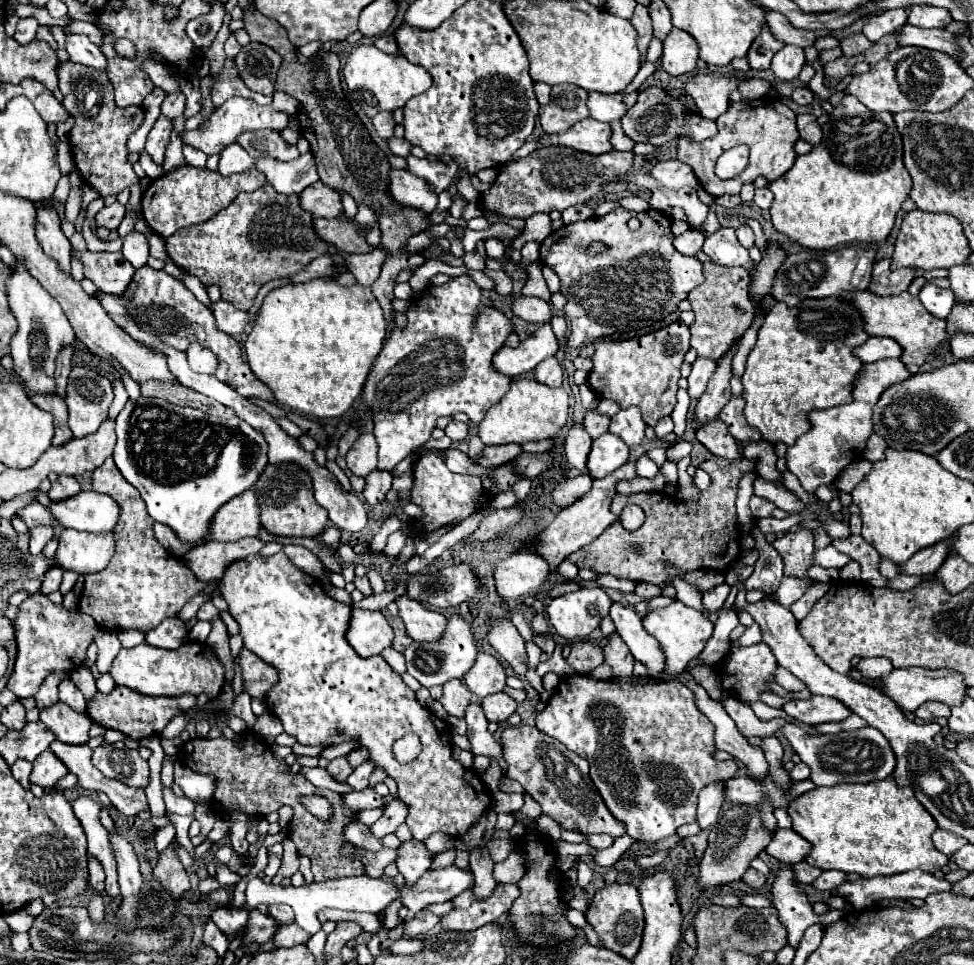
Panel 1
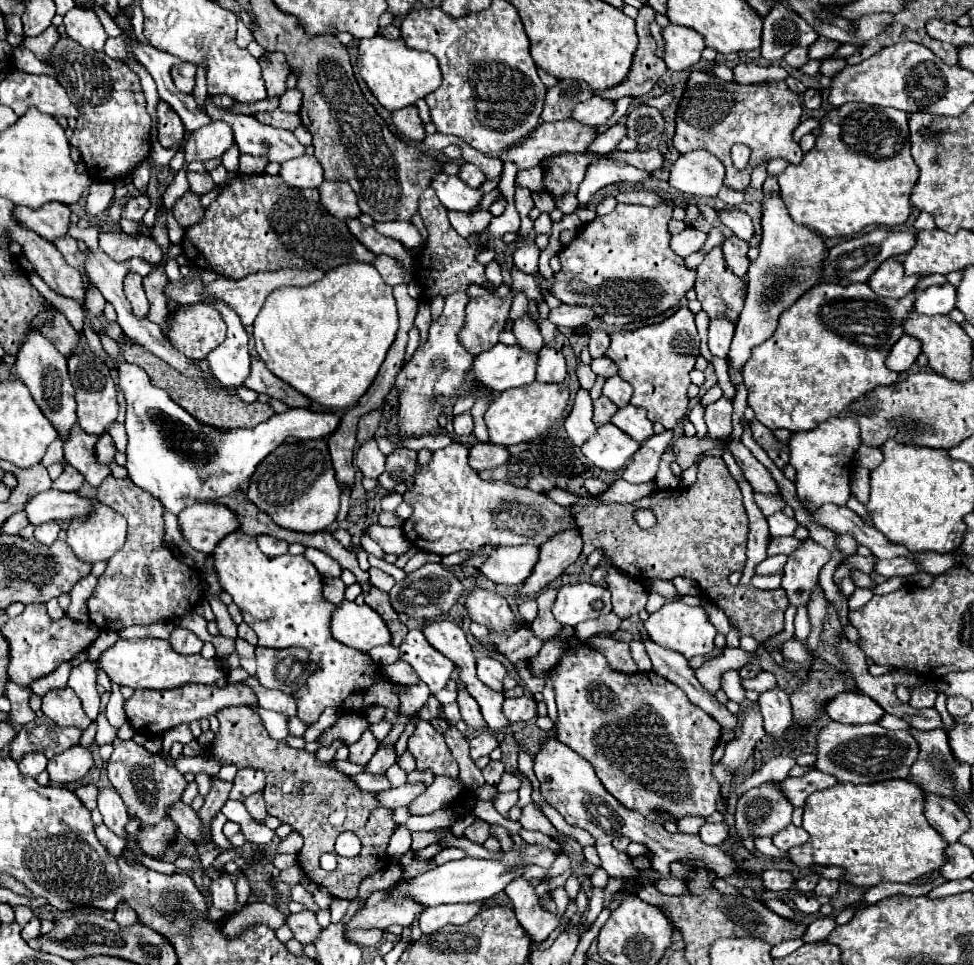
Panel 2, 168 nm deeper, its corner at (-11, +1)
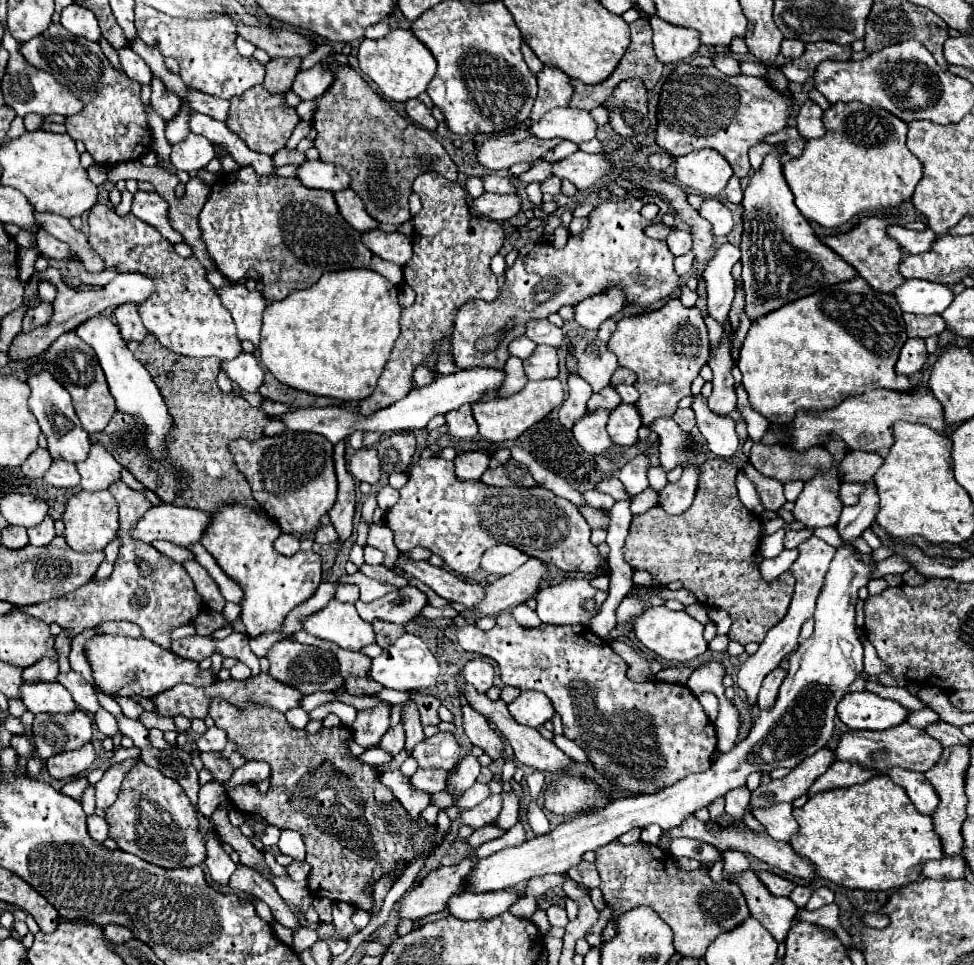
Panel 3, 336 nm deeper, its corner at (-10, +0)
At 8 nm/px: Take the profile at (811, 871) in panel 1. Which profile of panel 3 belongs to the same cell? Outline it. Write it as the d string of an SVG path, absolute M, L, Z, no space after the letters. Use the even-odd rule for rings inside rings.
M796 886L796 888L794 888L794 892L790 894L792 902L794 902L798 908L804 908L804 906L806 906L806 902L810 900L810 896L812 896L812 890L810 890L808 886Z

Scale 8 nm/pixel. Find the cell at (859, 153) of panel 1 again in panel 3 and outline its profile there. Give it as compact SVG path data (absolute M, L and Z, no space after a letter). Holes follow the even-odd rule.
M838 102L838 104L832 104L828 110L824 110L822 122L826 126L826 134L822 138L818 138L818 140L808 140L802 156L798 156L798 158L794 158L794 160L790 160L790 162L784 164L786 182L788 182L788 186L790 186L792 194L794 194L794 202L798 206L798 210L804 214L806 220L814 220L814 222L818 222L820 226L826 226L826 228L836 228L840 224L846 224L856 214L870 214L870 212L876 212L876 210L882 210L882 208L896 208L902 202L910 200L910 196L912 196L918 180L922 178L922 162L906 148L906 124L900 118L892 116L890 112L886 112L882 108L868 108L866 104L860 104L860 102L852 102L852 104Z

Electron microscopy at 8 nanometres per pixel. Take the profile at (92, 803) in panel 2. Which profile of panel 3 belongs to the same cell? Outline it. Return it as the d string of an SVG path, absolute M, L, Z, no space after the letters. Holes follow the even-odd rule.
M82 776L82 778L74 778L74 780L66 782L66 784L60 788L60 792L64 792L66 796L70 796L70 798L74 798L74 800L80 800L86 786L88 786L88 780Z

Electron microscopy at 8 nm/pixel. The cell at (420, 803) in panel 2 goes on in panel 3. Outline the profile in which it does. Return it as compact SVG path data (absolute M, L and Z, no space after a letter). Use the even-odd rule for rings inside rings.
M470 754L458 764L458 768L454 772L450 772L450 776L448 776L448 790L464 792L464 790L472 788L476 778L478 778L478 774L480 774L480 762Z

